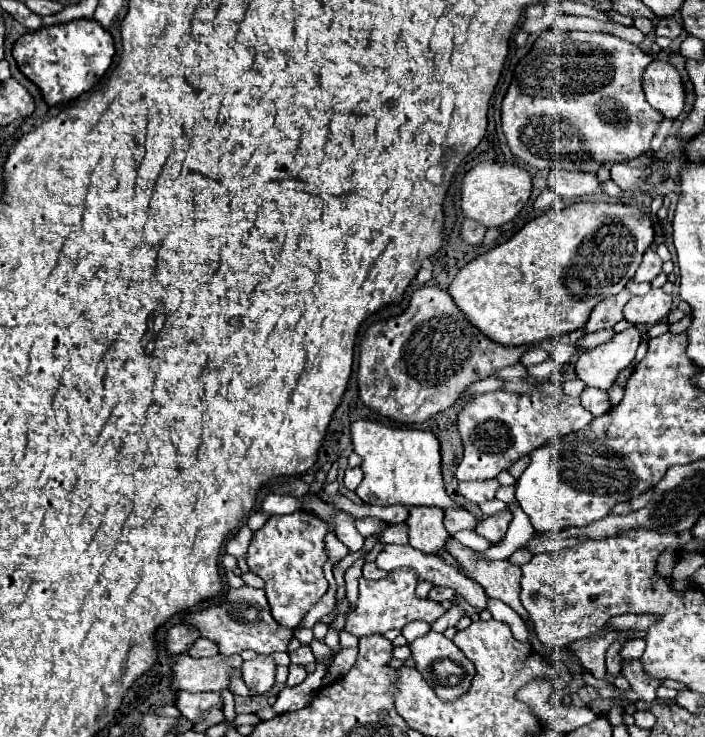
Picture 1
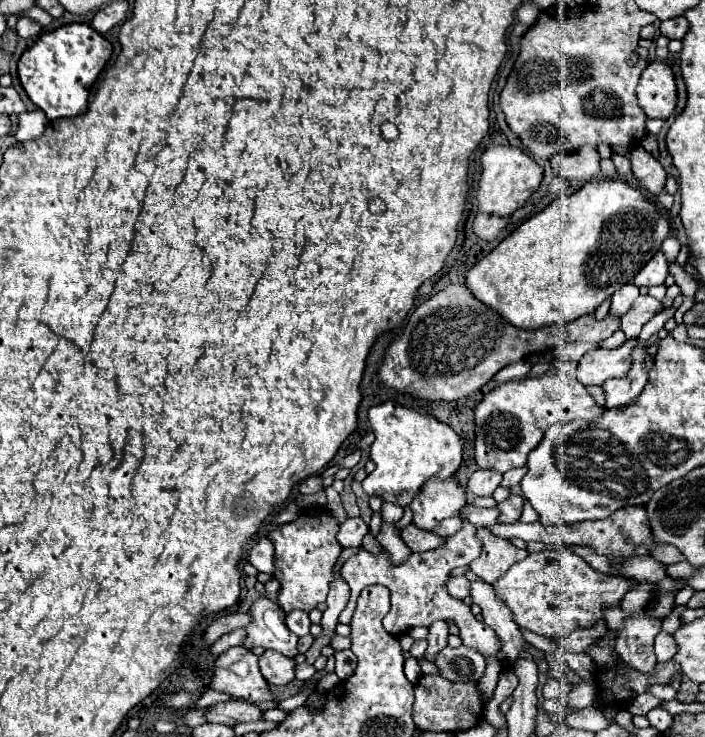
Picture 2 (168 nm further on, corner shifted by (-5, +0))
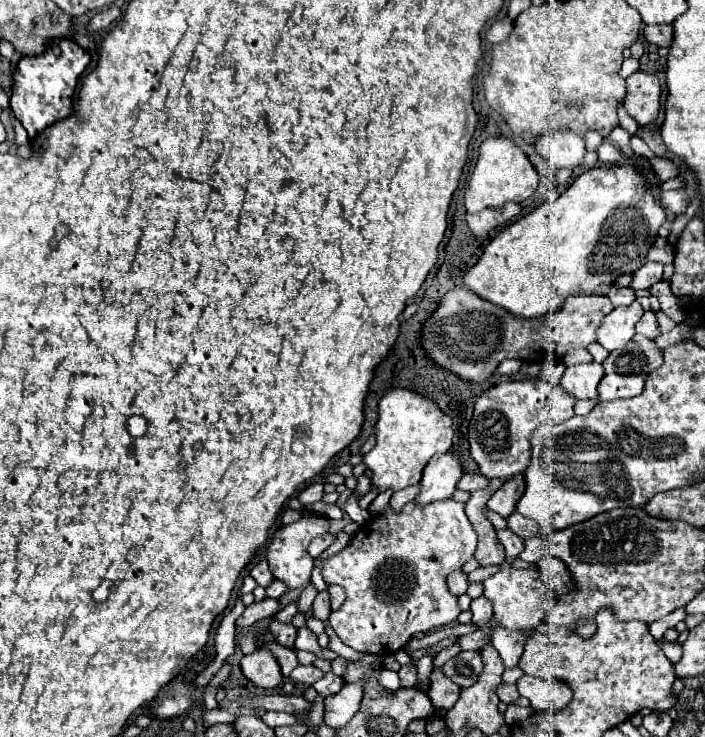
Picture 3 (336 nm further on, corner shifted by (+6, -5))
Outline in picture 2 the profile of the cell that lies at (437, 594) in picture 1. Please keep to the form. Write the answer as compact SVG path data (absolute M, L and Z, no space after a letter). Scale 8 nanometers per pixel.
M461 574L461 576L451 576L449 582L447 582L447 590L449 590L451 596L463 600L463 598L469 596L469 590L471 590L469 584L471 584L471 582L469 582L463 574Z

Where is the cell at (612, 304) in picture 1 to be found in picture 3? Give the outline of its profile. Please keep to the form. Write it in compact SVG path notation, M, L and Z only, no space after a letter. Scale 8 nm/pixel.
M612 287L612 289L608 291L608 297L610 297L610 301L612 301L614 307L630 305L630 303L634 301L634 291L632 291L630 287L626 287L626 289L616 289L616 287Z

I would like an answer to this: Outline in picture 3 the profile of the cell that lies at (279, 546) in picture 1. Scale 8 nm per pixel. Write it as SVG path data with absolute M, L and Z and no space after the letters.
M302 511L302 517L296 523L284 525L274 533L272 543L268 545L266 559L270 563L272 575L282 581L288 589L304 589L310 585L310 575L312 575L312 557L308 555L308 545L314 537L326 533L330 527L330 521L322 515L316 515L312 511Z

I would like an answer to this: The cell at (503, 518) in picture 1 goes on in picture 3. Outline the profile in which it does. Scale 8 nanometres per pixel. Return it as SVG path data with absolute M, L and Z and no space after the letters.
M514 475L512 479L508 479L488 501L488 509L496 511L502 517L512 515L512 511L516 509L516 503L520 499L524 491L524 477L522 475Z

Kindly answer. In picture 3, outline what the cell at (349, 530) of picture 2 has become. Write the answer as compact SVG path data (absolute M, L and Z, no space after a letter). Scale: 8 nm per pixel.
M324 533L324 535L320 535L320 537L316 537L312 543L310 543L310 547L308 547L308 553L316 559L322 551L326 551L332 543L336 541L336 535L332 535L332 533Z

